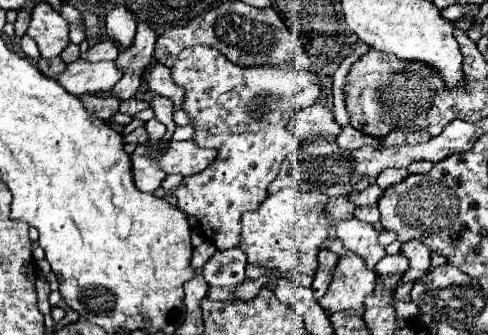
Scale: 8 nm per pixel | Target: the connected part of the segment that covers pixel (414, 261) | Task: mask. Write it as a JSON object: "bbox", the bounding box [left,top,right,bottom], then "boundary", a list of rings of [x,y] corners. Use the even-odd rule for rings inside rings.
{"bbox":[401,239,431,271],"boundary":[[[417,239],[405,243],[403,249],[401,249],[401,253],[405,257],[409,257],[409,265],[413,269],[419,269],[419,271],[425,269],[427,271],[431,267],[431,249],[425,243],[417,241]]]}

